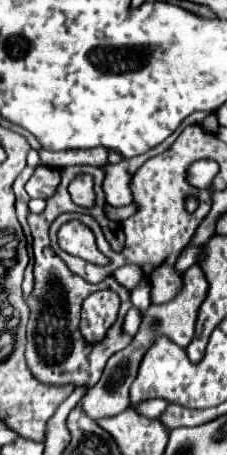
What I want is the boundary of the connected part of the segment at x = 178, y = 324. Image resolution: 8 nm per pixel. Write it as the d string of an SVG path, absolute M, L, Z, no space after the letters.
M193 265L185 271L185 289L181 289L181 293L173 299L173 301L167 301L165 305L151 305L145 313L143 313L143 319L141 319L141 325L139 325L139 331L135 333L131 345L133 345L133 353L147 353L149 347L155 343L157 337L167 337L171 339L175 345L179 347L187 347L193 339L193 333L195 333L195 321L197 321L197 311L199 311L199 305L203 303L205 295L207 295L207 281L205 281L205 275L201 271L199 265Z

